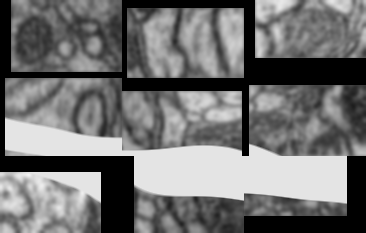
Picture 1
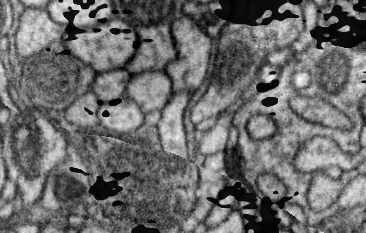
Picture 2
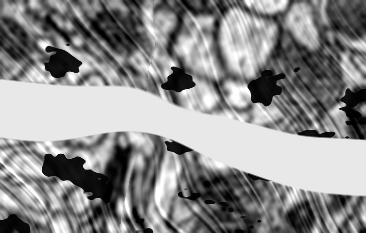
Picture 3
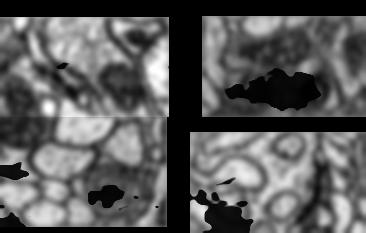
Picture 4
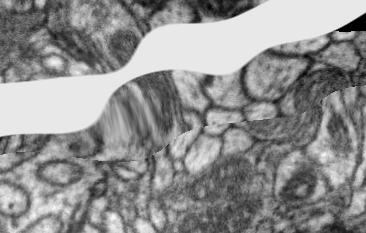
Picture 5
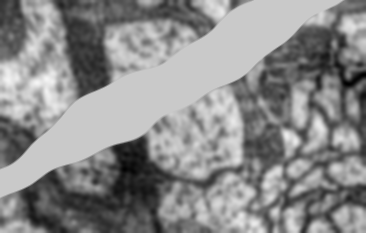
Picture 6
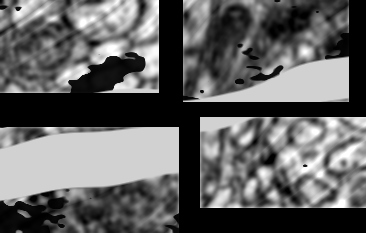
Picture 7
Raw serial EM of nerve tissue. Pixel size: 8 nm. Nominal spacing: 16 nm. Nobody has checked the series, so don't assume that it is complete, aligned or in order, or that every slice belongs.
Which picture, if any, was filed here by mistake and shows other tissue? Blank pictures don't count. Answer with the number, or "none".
6

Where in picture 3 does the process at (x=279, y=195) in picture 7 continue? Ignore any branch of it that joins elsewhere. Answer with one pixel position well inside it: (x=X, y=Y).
(x=111, y=225)

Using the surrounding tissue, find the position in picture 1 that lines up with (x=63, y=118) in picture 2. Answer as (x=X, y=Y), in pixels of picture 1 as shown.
(x=288, y=103)

